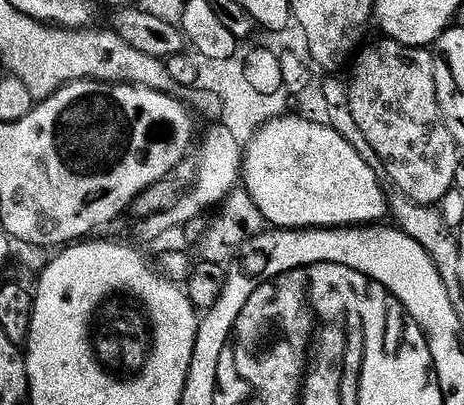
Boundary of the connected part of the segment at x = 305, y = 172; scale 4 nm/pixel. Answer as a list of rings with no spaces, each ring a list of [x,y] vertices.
[[[286,114],[267,121],[243,152],[243,184],[266,221],[277,230],[373,226],[384,221],[381,219],[387,216],[387,196],[385,200],[379,172],[377,177],[376,170],[357,153],[356,146],[335,129],[328,128],[328,123],[317,123],[301,114],[293,115]]]

